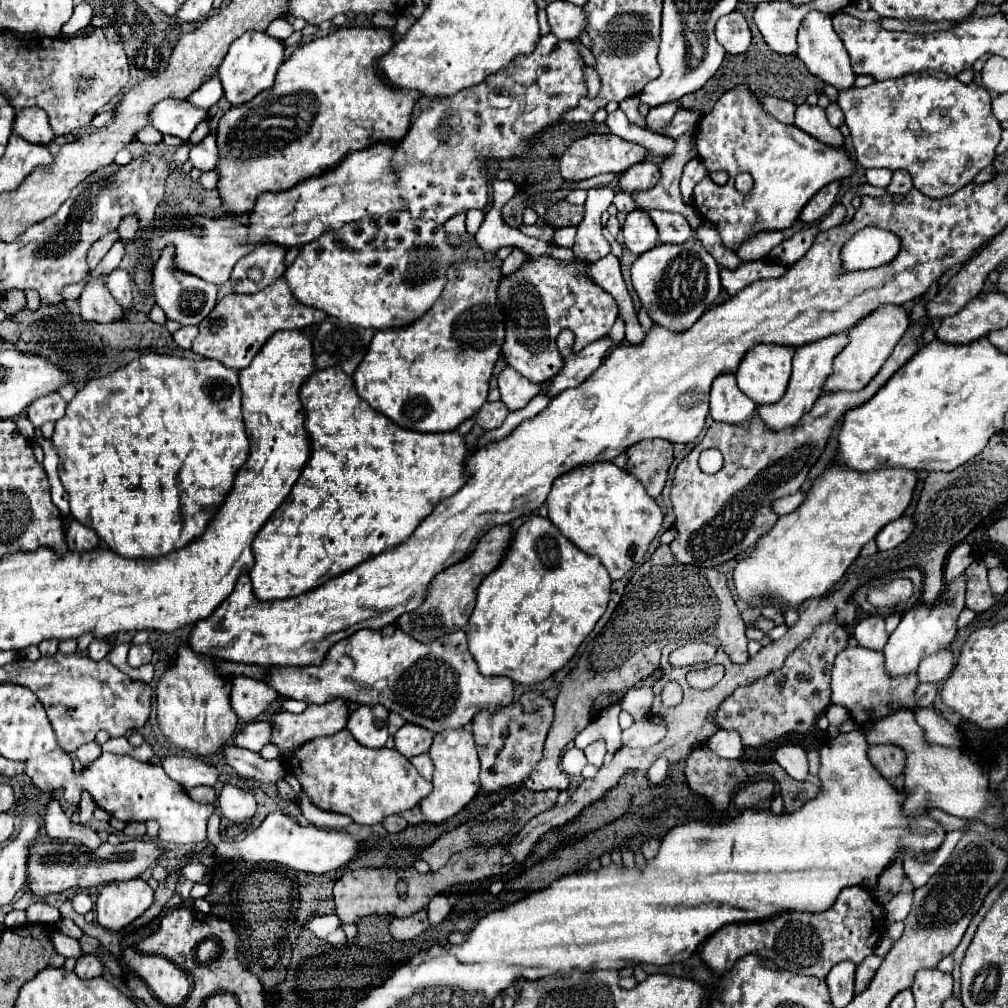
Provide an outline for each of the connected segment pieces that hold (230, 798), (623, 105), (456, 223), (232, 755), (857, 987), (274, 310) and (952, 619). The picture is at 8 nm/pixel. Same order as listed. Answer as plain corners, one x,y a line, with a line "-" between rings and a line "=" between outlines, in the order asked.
224,786
218,796
218,806
232,826
246,826
256,814
256,800
252,792
236,786
=
634,96
634,98
622,100
622,102
620,102
620,110
628,116
628,120
630,120
630,122
638,124
640,128
644,128
644,118
638,114
638,104
640,104
640,100
=
458,212
456,216
452,216
452,218
446,222
446,232
448,232
448,234
460,234
460,236
464,236
464,234
466,234
464,220
466,220
466,212
=
226,744
226,762
244,778
254,778
260,784
276,790
276,784
286,776
282,768
282,760
264,760
258,752
250,752
246,748
238,748
234,744
=
872,954
866,960
862,960
862,964
858,964
858,968
856,968
856,980
854,980
854,992
856,994
860,994
870,984
870,980
876,974
880,962
882,962
882,958
=
278,278
262,292
228,294
226,298
222,298
214,306
210,316
198,326
200,334
194,340
192,350
204,358
222,362
226,368
242,370
252,362
252,358
272,334
280,330
302,330
306,326
320,324
322,320
326,320
326,312
298,302
290,292
288,282
284,278
=
960,576
952,584
946,584
940,602
936,602
934,606
928,608
926,604
918,604
916,608
908,610
882,650
886,662
886,674
890,678
904,678
908,674
914,674
918,672
918,666
926,656
938,654
940,650
948,648
956,636
958,630
956,618
962,612
962,608
964,608
964,576

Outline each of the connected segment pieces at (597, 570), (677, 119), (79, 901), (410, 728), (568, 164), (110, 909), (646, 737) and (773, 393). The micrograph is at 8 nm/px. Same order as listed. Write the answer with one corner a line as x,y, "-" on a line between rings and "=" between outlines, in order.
530,516
520,528
514,530
514,536
506,548
506,556
502,558
502,562
498,564
498,568
494,572
490,572
480,586
476,588
476,606
474,612
468,620
468,650
472,654
472,658
478,664
478,672
484,676
508,676
510,680
514,680
516,684
538,684
542,680
546,680
548,676
552,676
556,670
560,670
578,650
578,646
584,642
584,638
594,630
596,622
600,620
600,616
606,610
606,604
610,600
610,576
606,572
606,568
602,566
602,562
596,556
588,556
586,552
580,552
580,548
576,548
566,536
562,536
562,532
554,526
554,522
550,522
550,518
544,516
=
680,108
680,110
676,112
676,116
672,118
670,128
666,128
666,132
660,132
660,134
666,134
666,136
672,136
672,138
678,138
678,136
682,136
684,132
694,132
696,126
698,126
698,120
700,120
700,118
702,118
700,112
=
76,894
76,898
72,900
72,904
74,904
74,910
78,912
78,914
86,914
90,908
92,908
92,898
88,896
88,894
=
406,722
396,734
394,734
394,742
396,742
396,750
406,756
420,756
426,754
432,746
432,738
434,734
422,726
414,726
410,722
=
588,134
578,138
576,142
572,142
564,156
560,158
560,174
564,180
572,180
572,182
580,182
580,180
588,180
594,178
598,174
624,174
630,166
642,162
646,158
646,150
638,148
638,144
626,142
616,134
=
142,878
110,882
98,894
96,920
108,930
122,930
150,908
152,896
154,890
=
650,720
634,722
632,728
623,730
621,734
622,746
630,748
648,748
654,746
662,736
666,734
666,728
662,724
652,724
=
758,344
754,346
750,352
746,352
746,356
742,358
738,370
736,370
736,382
738,388
750,396
756,404
758,402
778,402
788,386
790,380
790,372
792,372
792,356
794,356
796,348
794,346
782,346
782,344

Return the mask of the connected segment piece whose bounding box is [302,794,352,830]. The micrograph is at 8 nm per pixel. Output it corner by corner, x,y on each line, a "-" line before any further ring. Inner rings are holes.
302,794
302,814
310,824
318,828
328,828
328,830
344,830
346,826
352,824
348,816
338,816
334,812
322,812
322,810
312,808
312,804
306,800
304,794

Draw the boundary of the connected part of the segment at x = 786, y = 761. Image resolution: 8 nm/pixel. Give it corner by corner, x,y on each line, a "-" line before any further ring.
796,744
780,746
774,752
774,760
794,778
794,780
806,780
808,778
808,760
806,752

